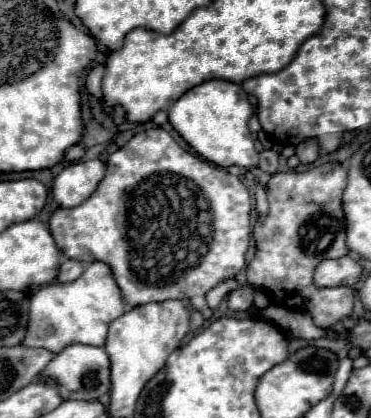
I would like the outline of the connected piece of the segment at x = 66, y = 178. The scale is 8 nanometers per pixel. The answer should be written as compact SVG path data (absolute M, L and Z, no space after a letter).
M100 160L74 162L64 166L64 170L54 178L52 198L60 208L80 206L96 190L104 178L104 164Z

